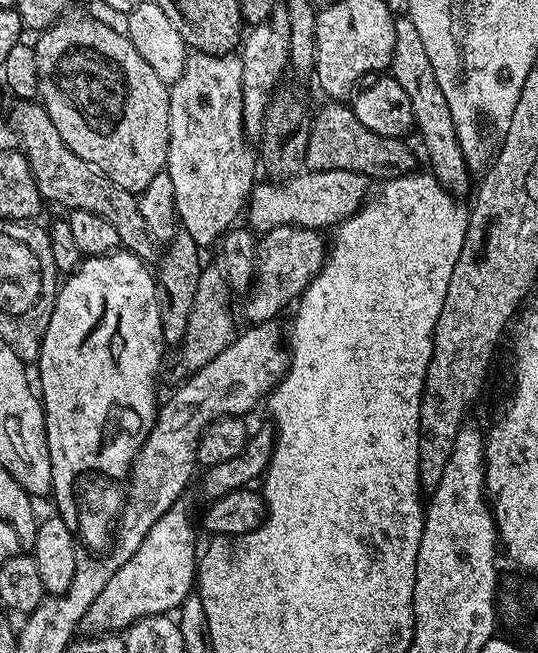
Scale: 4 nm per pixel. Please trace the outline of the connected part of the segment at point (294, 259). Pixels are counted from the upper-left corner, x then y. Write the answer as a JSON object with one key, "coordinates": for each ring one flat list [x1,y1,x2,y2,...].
{"coordinates":[[295,225,278,226,267,232,263,237,266,248,264,265,261,263,257,269,248,298,250,301,246,304,246,314,251,323,275,319,284,306,289,303,290,306,308,287,309,282,323,267,328,252,321,236,317,229]]}

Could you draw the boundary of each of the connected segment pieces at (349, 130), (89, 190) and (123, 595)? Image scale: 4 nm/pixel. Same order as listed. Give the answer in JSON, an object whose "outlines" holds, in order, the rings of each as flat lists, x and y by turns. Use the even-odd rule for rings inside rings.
{"outlines":[[[324,102,320,113,313,115,308,129,308,145,304,155,304,168,307,171,346,170,361,172,373,181,387,182,398,176,411,173,416,164,410,149,403,139,395,136,374,134,353,114,351,107,344,102]],[[21,100,15,106,17,108,10,113,10,120,18,133,19,147,28,159,41,197,45,201,53,200,54,203,61,204,64,210,90,210,106,218,106,222,110,222,110,226,118,230,118,238,127,251,141,258,148,258,152,248,154,249,154,241,139,212,137,197,110,182,110,178,103,176,90,162,78,158,74,150,66,147,62,142,62,134,58,134,54,122,50,122,50,114,46,114,43,104]],[[181,498,167,510,146,534,134,556,120,567,80,618,83,635,105,635,127,629,134,621,154,615,167,615,179,609,195,587,198,547,192,528,187,499]]]}

